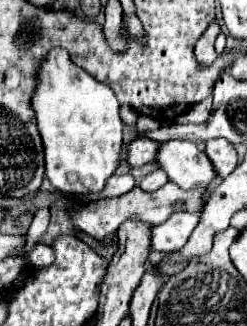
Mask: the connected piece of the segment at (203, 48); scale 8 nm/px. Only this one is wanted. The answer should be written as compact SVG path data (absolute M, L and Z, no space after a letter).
M213 22L205 32L203 32L203 36L199 38L199 42L195 44L195 58L197 58L197 62L201 64L201 66L211 66L211 62L215 62L215 58L217 58L217 52L215 52L215 48L213 48L213 42L215 42L215 38L219 36L219 24L217 22Z

